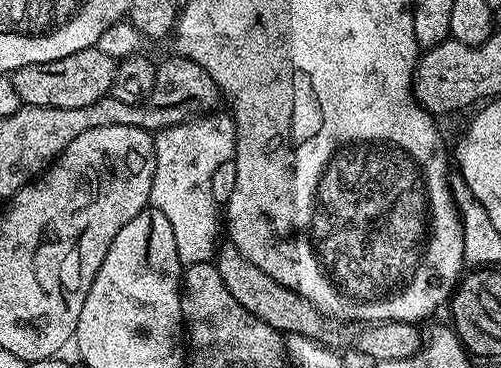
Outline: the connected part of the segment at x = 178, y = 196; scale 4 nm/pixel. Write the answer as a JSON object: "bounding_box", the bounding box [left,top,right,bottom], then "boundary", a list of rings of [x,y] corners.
{"bounding_box":[150,113,235,265],"boundary":[[[208,113],[187,123],[164,127],[155,135],[155,172],[151,182],[150,206],[169,217],[169,225],[173,225],[173,241],[177,241],[177,257],[184,265],[208,262],[216,254],[217,244],[220,242],[221,215],[220,212],[219,215],[215,212],[218,210],[211,192],[211,178],[217,165],[234,160],[235,121],[230,114],[219,114]]]}

